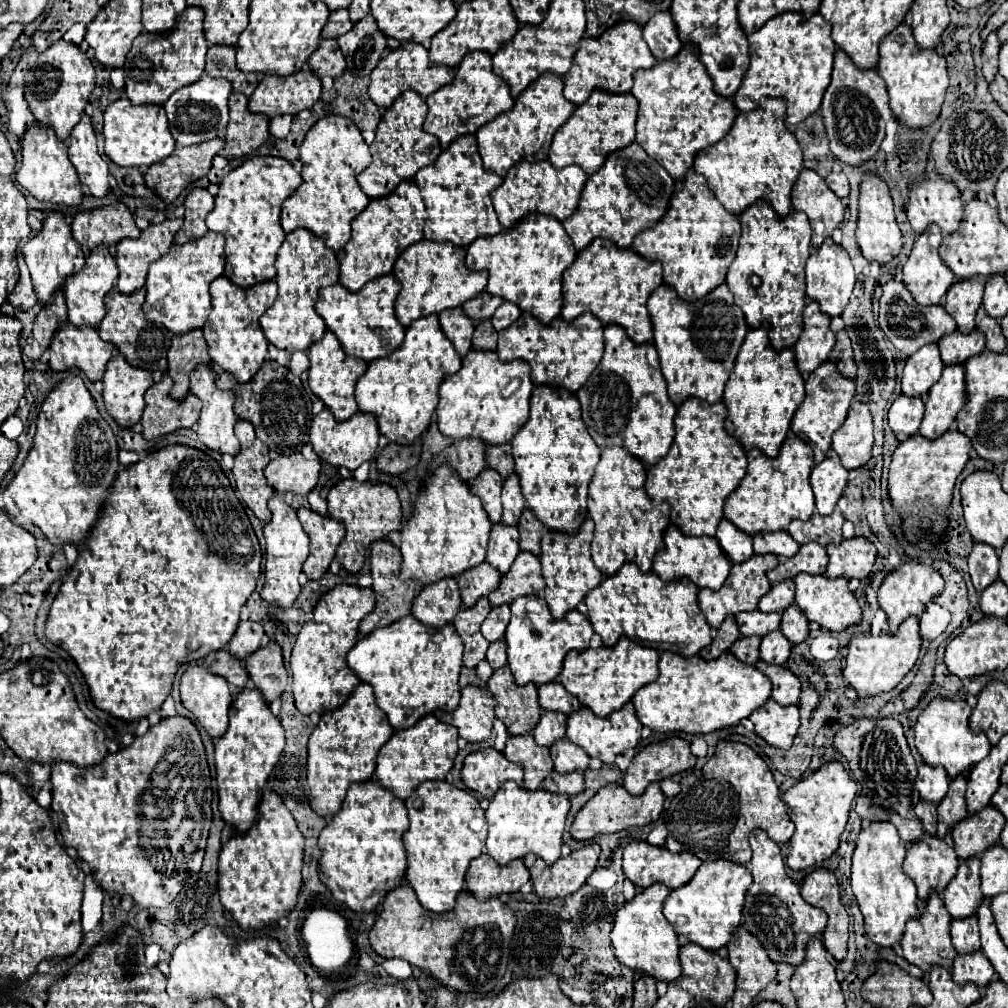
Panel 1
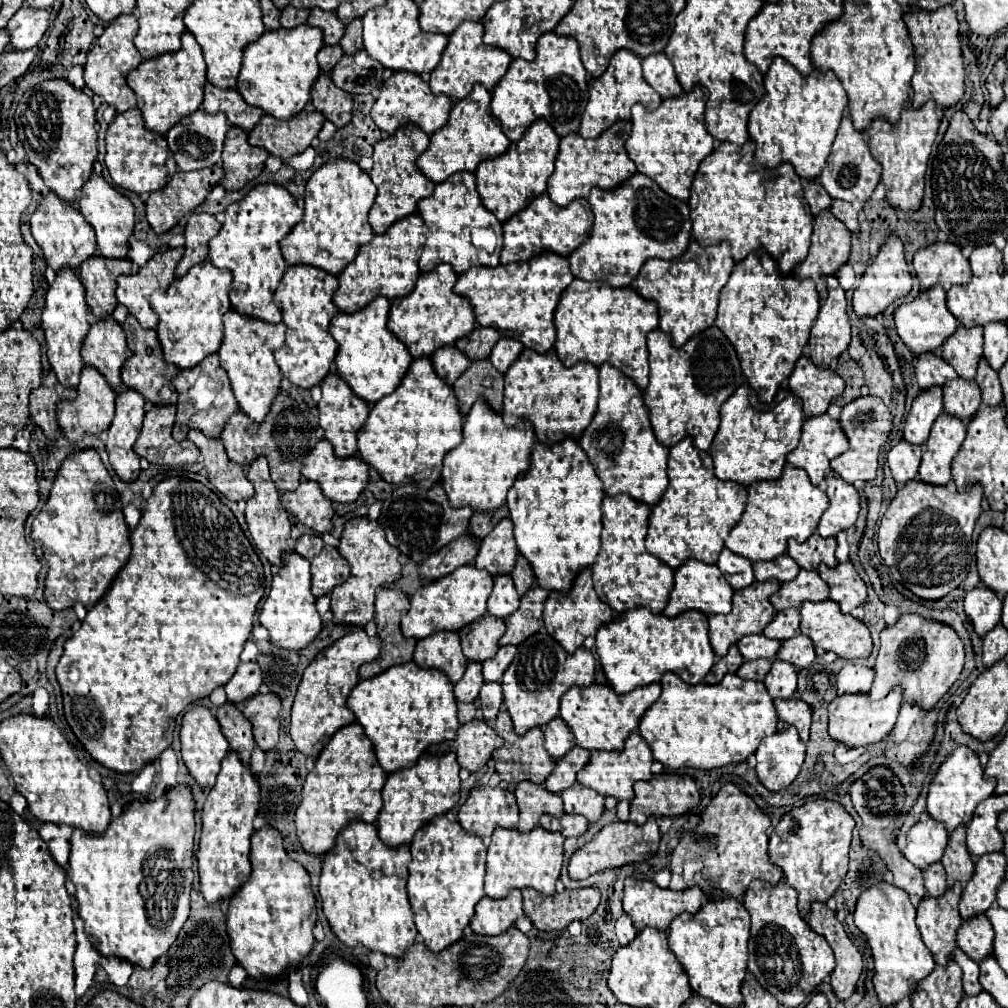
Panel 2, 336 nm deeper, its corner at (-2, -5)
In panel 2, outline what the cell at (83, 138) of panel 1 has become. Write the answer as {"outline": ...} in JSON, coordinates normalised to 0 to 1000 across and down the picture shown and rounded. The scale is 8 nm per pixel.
{"outline":[[[90,174],[90,178],[82,184],[82,193],[78,197],[78,209],[84,215],[84,219],[94,227],[96,233],[96,245],[100,255],[106,257],[124,257],[126,255],[126,245],[128,245],[128,235],[132,231],[134,215],[132,215],[132,201],[120,193],[116,188],[112,188],[102,176]]]}

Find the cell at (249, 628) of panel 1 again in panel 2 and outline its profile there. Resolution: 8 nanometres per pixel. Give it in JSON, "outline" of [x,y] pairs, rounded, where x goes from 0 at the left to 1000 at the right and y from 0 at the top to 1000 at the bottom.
{"outline":[[[239,658],[235,662],[231,674],[223,680],[225,695],[235,699],[235,697],[241,697],[243,693],[255,689],[259,676],[261,676],[261,672],[259,672],[259,664],[255,658]]]}

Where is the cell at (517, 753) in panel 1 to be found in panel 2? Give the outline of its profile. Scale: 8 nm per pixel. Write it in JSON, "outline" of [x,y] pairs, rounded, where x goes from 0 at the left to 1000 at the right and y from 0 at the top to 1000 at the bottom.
{"outline":[[[515,777],[511,783],[511,791],[513,791],[513,799],[515,799],[515,816],[513,816],[513,824],[527,824],[535,818],[535,811],[537,809],[549,809],[553,813],[557,813],[559,809],[559,797],[557,791],[551,787],[541,785],[539,779],[531,779],[531,777]]]}

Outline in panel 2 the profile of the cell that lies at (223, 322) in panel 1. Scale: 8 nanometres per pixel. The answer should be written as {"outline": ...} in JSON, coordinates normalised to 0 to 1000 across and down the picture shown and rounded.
{"outline":[[[231,307],[223,313],[221,320],[223,320],[223,334],[215,350],[219,364],[225,368],[229,376],[229,386],[239,408],[247,412],[251,418],[259,420],[267,410],[267,404],[279,384],[279,368],[271,356],[271,348],[283,340],[285,324],[281,320],[269,322],[257,316],[247,316]]]}

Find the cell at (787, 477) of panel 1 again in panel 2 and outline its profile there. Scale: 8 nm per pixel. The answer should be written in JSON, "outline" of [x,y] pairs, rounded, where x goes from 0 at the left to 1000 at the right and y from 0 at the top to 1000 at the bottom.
{"outline":[[[779,463],[775,475],[761,477],[761,479],[749,479],[743,483],[743,497],[741,505],[735,513],[735,517],[727,523],[723,529],[719,543],[739,555],[749,557],[765,557],[781,547],[781,537],[801,537],[807,527],[811,525],[811,519],[814,511],[820,507],[822,495],[820,491],[803,479],[803,473],[799,467],[791,463]]]}

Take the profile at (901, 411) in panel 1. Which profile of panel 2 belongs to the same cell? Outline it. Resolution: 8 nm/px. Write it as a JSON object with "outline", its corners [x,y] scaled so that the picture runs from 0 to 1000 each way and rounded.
{"outline":[[[896,436],[882,447],[880,459],[886,469],[890,485],[894,485],[898,479],[910,475],[910,467],[912,467],[912,459],[914,459],[914,443],[904,441]]]}

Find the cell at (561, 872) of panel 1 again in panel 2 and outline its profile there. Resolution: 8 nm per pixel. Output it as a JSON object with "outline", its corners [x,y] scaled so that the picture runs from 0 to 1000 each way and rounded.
{"outline":[[[519,882],[519,904],[527,916],[541,926],[559,924],[566,914],[580,914],[594,898],[594,882],[563,882],[557,888],[533,890],[533,884]]]}

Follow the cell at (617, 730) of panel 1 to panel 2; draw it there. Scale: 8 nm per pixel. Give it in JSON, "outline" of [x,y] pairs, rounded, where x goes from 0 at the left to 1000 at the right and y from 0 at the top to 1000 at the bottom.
{"outline":[[[626,727],[624,733],[620,735],[620,743],[616,747],[608,745],[588,745],[584,753],[584,761],[578,761],[572,767],[572,775],[580,781],[586,781],[598,791],[610,791],[612,795],[626,795],[628,793],[628,777],[630,775],[644,775],[648,771],[646,767],[646,757],[648,757],[648,747],[640,733],[636,733],[634,727]]]}

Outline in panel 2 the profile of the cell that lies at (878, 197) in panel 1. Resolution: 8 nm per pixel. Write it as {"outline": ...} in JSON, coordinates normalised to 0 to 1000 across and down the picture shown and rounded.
{"outline":[[[882,235],[882,239],[874,245],[872,253],[862,259],[858,273],[854,275],[852,287],[846,291],[846,309],[850,314],[870,314],[892,295],[902,293],[904,289],[904,271],[896,253],[896,241],[890,235]]]}

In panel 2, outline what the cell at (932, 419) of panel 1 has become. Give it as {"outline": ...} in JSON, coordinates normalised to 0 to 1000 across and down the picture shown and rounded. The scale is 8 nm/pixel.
{"outline":[[[934,410],[934,416],[928,418],[924,432],[918,439],[916,457],[912,463],[912,475],[916,479],[934,483],[943,477],[943,457],[957,438],[957,432],[957,418]]]}

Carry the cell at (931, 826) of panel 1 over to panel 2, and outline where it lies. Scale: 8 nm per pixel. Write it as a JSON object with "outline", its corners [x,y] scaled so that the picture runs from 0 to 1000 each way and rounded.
{"outline":[[[926,856],[916,864],[918,872],[918,882],[922,890],[934,890],[939,884],[939,874],[938,874],[938,864],[934,856]]]}

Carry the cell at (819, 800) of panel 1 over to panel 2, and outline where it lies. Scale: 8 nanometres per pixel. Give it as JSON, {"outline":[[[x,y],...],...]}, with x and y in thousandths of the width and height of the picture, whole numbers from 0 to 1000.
{"outline":[[[809,793],[785,803],[763,830],[763,854],[777,864],[779,876],[793,886],[793,908],[801,910],[807,894],[818,896],[840,868],[846,811],[828,795]]]}

